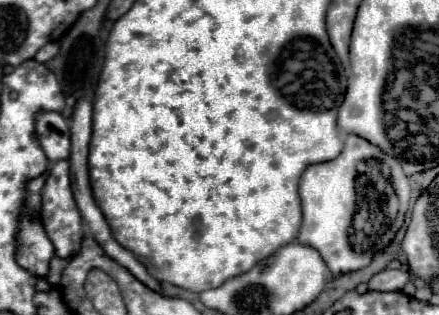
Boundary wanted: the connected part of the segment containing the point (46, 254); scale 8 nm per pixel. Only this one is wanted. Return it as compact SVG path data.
M37 177L27 185L27 209L21 217L21 231L17 235L17 263L37 277L49 273L49 261L53 257L53 245L43 229L43 223L35 219L41 211L41 189L45 177Z

